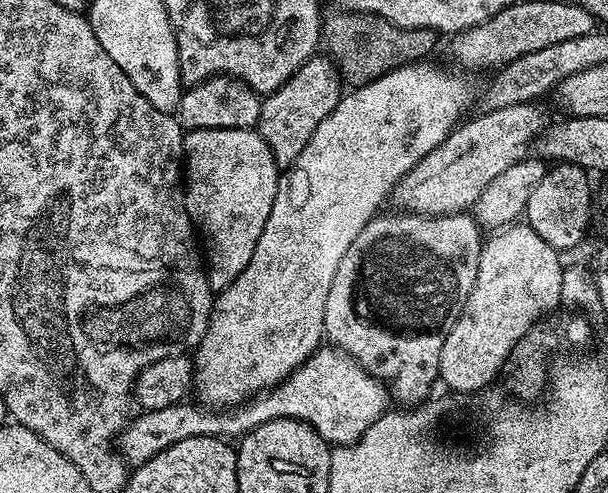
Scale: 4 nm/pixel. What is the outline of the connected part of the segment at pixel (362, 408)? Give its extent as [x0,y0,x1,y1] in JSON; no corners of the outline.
[121,346,389,466]

